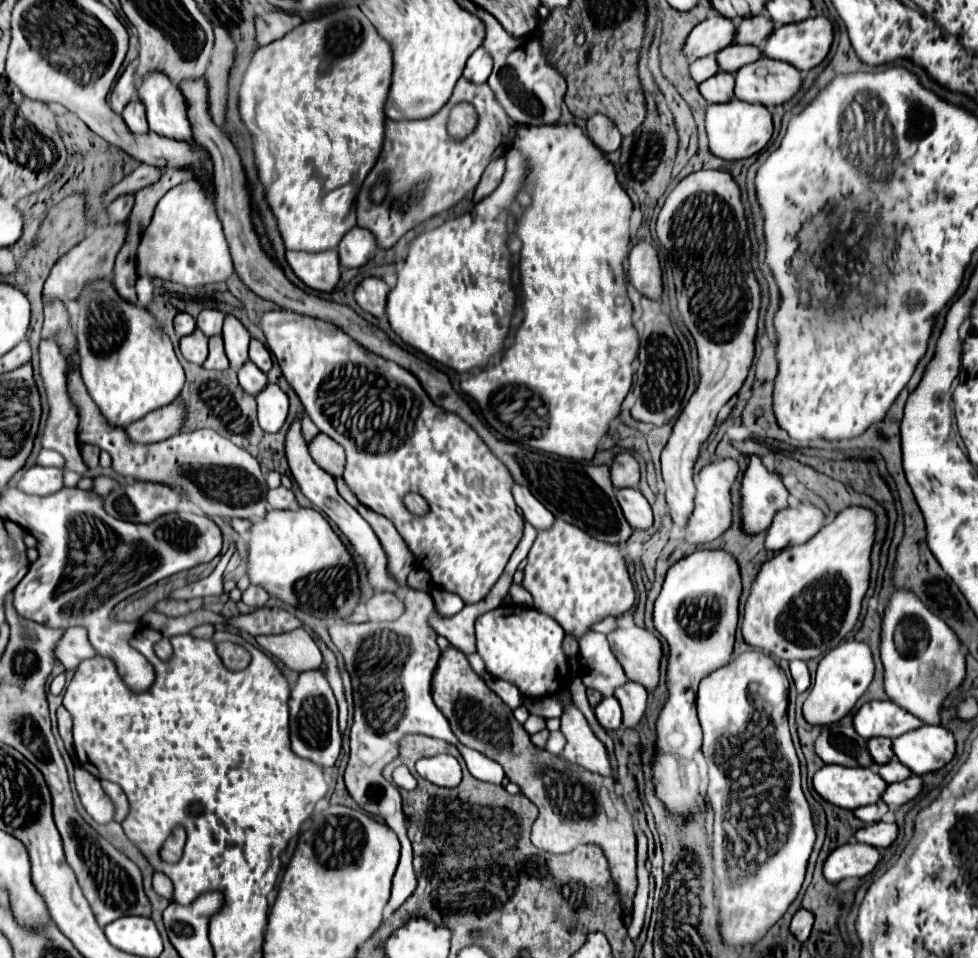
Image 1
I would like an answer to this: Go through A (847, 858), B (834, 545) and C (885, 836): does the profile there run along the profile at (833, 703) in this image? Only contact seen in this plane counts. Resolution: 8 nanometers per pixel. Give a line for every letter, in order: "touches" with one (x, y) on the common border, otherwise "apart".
A: apart
B: touches (831, 649)
C: apart

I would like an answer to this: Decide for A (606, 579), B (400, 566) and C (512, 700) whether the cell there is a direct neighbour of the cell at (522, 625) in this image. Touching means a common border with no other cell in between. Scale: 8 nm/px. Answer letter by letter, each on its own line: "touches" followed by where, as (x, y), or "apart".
A: touches (551, 617)
B: apart
C: touches (507, 681)

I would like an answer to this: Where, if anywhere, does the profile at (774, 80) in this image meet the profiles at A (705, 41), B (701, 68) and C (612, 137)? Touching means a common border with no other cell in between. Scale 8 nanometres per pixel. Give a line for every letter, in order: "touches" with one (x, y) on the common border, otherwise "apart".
A: apart
B: apart
C: apart

